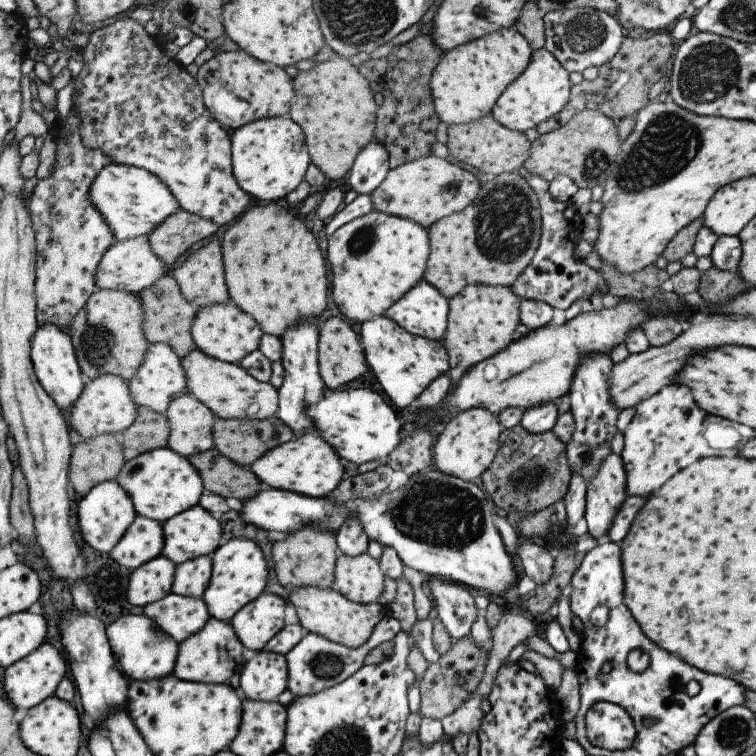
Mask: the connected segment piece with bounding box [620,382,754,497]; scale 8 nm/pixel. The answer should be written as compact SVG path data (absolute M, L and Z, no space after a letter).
M675 382L661 387L661 390L634 407L635 413L622 431L623 448L620 453L627 497L648 496L657 488L661 488L661 484L665 484L673 474L699 459L715 456L739 457L739 450L743 448L743 444L754 436L754 430L748 426L707 414L695 404L689 389Z

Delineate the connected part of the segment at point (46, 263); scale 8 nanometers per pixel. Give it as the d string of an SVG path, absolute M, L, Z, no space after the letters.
M71 105L64 127L67 129L65 138L62 138L59 130L60 123L57 122L55 138L58 142L56 147L52 172L47 178L38 180L32 192L26 197L26 209L30 214L30 221L34 232L34 245L36 250L35 272L34 272L34 295L36 302L35 316L39 325L55 325L60 329L67 329L72 318L83 308L89 295L94 292L94 269L97 269L102 254L115 242L107 223L103 222L98 210L95 210L88 201L88 190L92 178L110 160L97 149L83 146L78 133L78 118Z

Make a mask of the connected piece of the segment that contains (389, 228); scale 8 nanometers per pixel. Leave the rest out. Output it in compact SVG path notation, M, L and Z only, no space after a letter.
M373 210L343 224L326 239L325 252L327 252L327 262L331 268L331 298L337 310L345 318L359 324L383 315L383 311L388 309L390 304L401 298L406 290L421 280L430 253L427 231L419 226L419 223Z

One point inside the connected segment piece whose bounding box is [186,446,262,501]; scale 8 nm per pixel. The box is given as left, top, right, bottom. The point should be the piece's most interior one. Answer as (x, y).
(220, 476)

